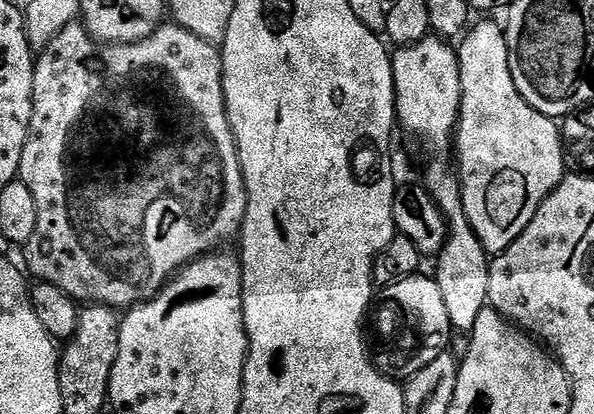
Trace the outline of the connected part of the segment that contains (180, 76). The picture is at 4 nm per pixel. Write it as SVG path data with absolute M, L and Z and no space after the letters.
M73 23L67 25L64 30L54 39L54 43L50 43L39 56L36 57L36 70L34 71L34 99L32 100L32 122L30 123L30 131L26 139L26 147L22 151L22 163L20 164L20 172L18 180L26 183L26 187L30 187L30 195L34 195L34 203L38 206L38 227L34 227L34 235L30 235L27 245L23 246L24 261L22 265L29 274L30 272L36 276L37 282L45 281L54 287L58 287L66 295L70 295L73 301L77 303L91 303L93 305L108 305L111 309L117 311L127 311L134 305L142 305L146 301L151 301L153 297L157 297L160 290L180 272L184 266L189 265L192 261L198 260L200 257L206 257L210 253L215 253L227 241L235 242L240 235L240 228L244 222L244 216L248 210L248 192L246 191L246 183L242 175L242 167L238 159L238 147L236 140L232 134L230 127L230 119L226 115L226 99L224 98L224 88L222 87L222 75L224 68L222 67L222 59L220 58L220 49L213 42L206 39L198 39L198 35L194 35L190 31L186 31L180 25L175 23L161 24L146 39L142 39L138 43L130 43L129 45L106 45L96 40L83 24Z

